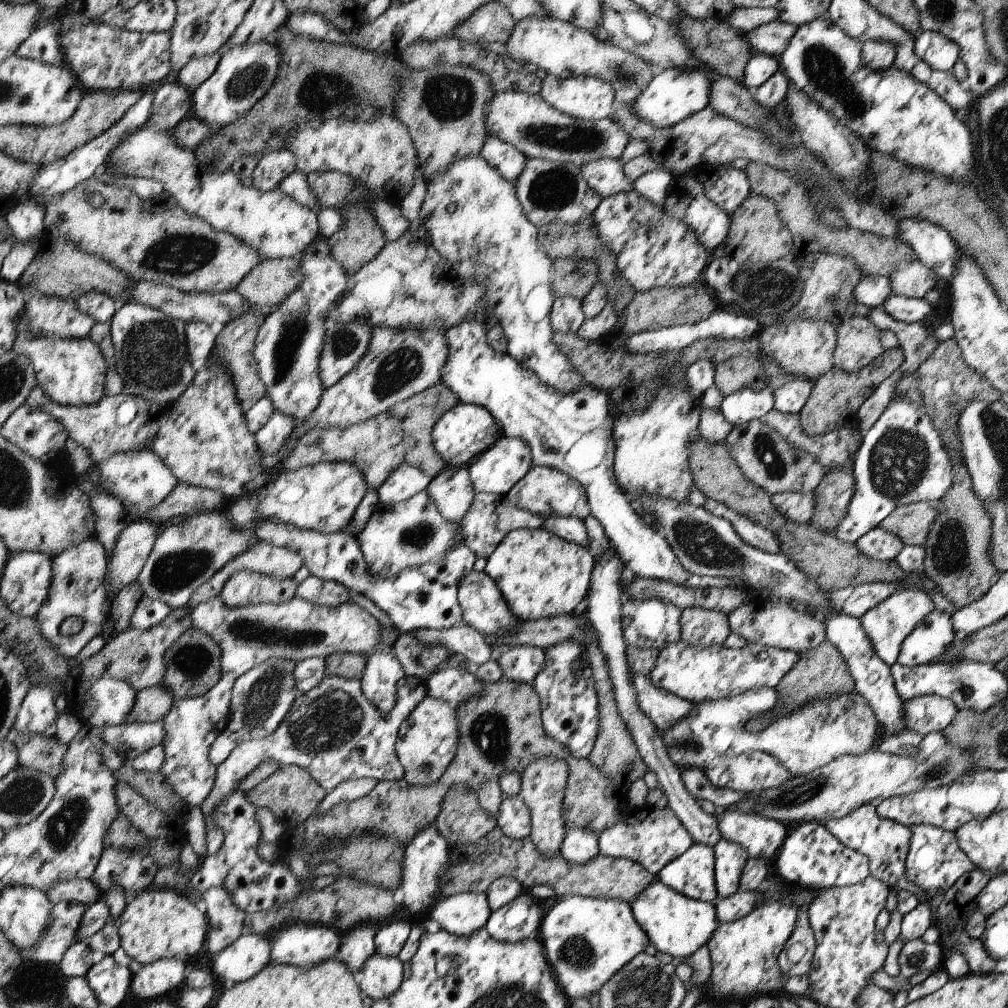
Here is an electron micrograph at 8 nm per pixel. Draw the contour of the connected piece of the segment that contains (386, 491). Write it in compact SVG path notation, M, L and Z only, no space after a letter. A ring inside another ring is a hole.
M402 463L388 479L376 489L379 503L389 506L412 498L429 486L430 478L410 463Z

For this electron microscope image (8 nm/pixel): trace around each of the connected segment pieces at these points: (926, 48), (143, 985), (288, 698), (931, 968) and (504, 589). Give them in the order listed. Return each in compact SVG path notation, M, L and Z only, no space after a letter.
M922 31L916 36L915 53L935 71L950 71L959 60L959 46L934 31Z
M178 959L159 960L144 965L135 974L132 992L148 1002L164 998L174 988L184 985L186 970L186 963Z
M274 657L245 672L236 680L233 687L235 709L230 715L229 726L210 747L209 759L215 765L224 763L240 743L263 739L277 731L300 695L295 676L296 666L296 661Z
M922 939L908 941L899 953L900 976L908 979L922 971L936 972L942 968L944 949L940 941L932 944Z
M514 529L498 543L498 546L486 559L483 570L497 583L502 596L511 612L521 621L535 621L544 617L557 617L574 613L578 604L587 598L588 586L591 586L590 574L595 567L594 558L586 546L564 540L547 529Z

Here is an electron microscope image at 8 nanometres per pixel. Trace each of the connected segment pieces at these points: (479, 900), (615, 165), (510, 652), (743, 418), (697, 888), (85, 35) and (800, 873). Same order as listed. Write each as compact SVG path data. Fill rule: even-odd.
M457 893L451 896L440 898L438 902L427 912L426 918L436 920L441 928L453 933L457 937L469 937L475 932L485 928L489 922L493 910L490 908L489 899L486 893Z
M599 158L581 166L582 176L593 192L607 196L631 191L633 182L626 178L624 163L615 158Z
M494 645L491 659L502 668L504 678L517 683L532 683L545 669L546 653L528 645Z
M748 388L729 394L722 401L719 409L733 425L737 425L761 419L773 409L773 404L773 391L770 388L760 392Z
M694 843L657 875L662 884L687 897L711 903L717 898L716 853L704 843Z
M84 9L72 13L63 11L60 42L62 52L64 52L64 63L77 74L78 80L82 80L82 88L87 92L112 91L113 89L138 91L142 86L150 86L154 82L165 80L168 72L172 70L172 36L170 32L129 31L104 23L96 24L94 20L86 16Z
M824 822L800 823L788 835L774 858L778 877L786 884L821 892L830 887L845 887L862 882L869 875L869 858L843 845Z

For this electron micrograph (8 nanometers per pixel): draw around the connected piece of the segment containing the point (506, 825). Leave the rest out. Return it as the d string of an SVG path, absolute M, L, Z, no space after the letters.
M521 796L504 798L497 814L497 826L510 838L520 840L532 832L532 810Z

